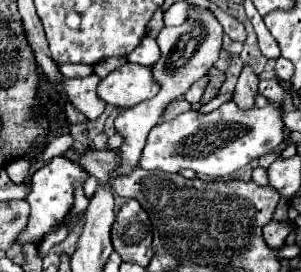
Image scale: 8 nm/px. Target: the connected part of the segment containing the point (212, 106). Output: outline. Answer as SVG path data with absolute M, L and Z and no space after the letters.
M231 93L218 95L214 97L210 102L203 104L199 112L204 114L211 112L215 110L216 108L218 108L219 106L221 106L223 103L231 101L232 97L233 95Z

